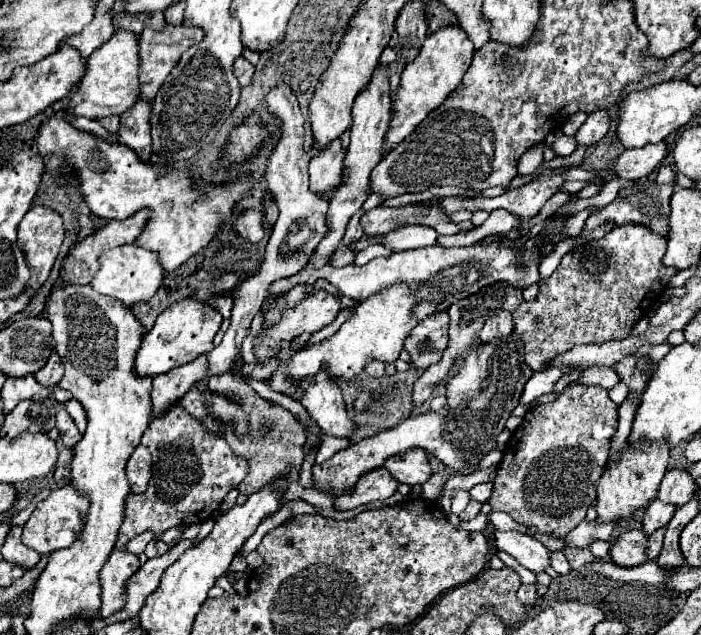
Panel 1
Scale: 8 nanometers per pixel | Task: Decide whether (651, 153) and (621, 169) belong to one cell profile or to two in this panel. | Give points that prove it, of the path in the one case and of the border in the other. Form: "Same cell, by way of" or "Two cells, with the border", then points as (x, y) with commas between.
Same cell, by way of (623, 164)

